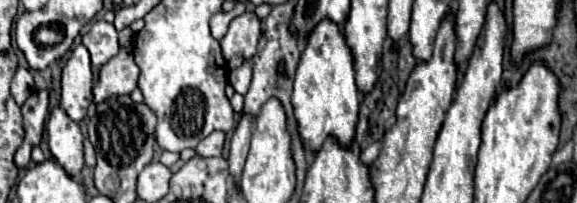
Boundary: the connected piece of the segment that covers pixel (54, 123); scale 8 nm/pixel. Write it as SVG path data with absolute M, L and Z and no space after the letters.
M54 107L48 117L48 145L54 159L76 177L84 167L84 135L62 107Z

